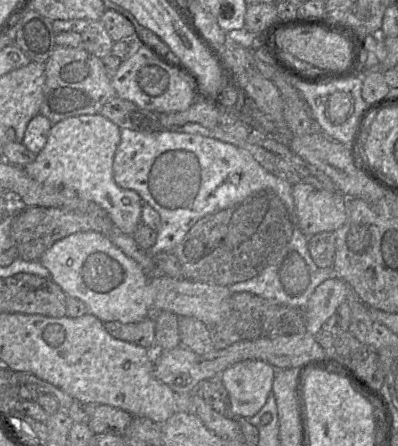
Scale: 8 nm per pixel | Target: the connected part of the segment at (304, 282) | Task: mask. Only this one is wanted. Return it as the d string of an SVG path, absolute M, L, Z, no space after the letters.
M290 252L279 268L279 277L285 292L290 296L302 294L310 283L311 273L297 252Z

